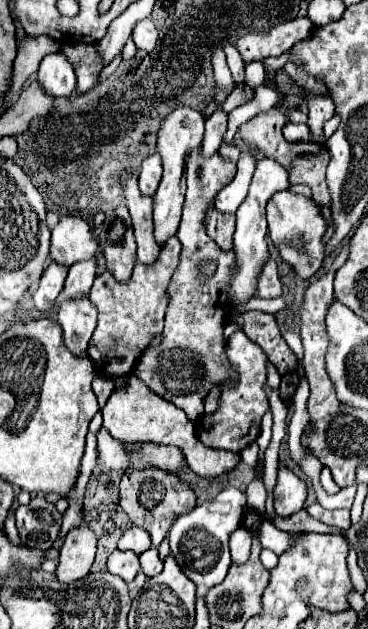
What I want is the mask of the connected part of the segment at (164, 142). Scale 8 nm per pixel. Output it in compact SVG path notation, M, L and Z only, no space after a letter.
M176 107L162 123L162 129L158 129L158 153L162 157L164 175L152 199L154 199L154 237L160 247L164 247L166 241L178 233L186 191L186 157L190 155L190 149L196 149L202 143L202 137L204 137L204 117L200 111L188 107Z

